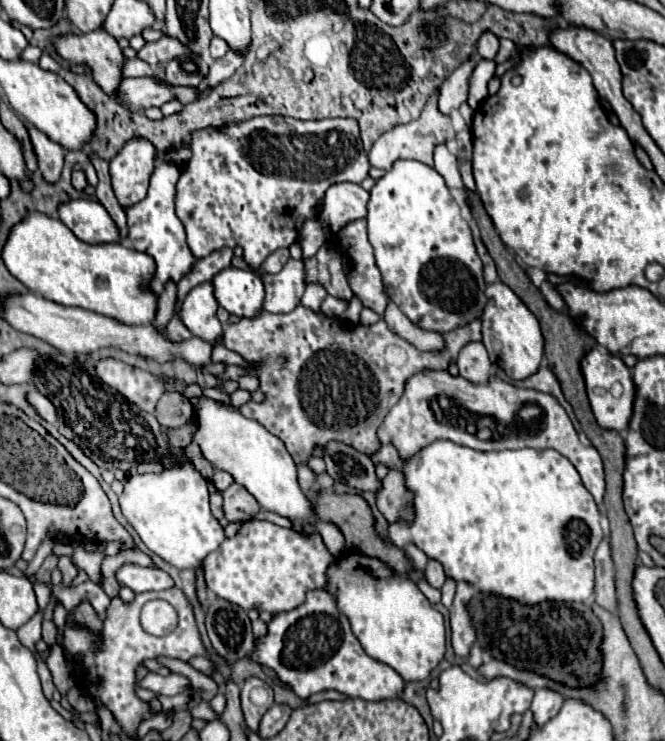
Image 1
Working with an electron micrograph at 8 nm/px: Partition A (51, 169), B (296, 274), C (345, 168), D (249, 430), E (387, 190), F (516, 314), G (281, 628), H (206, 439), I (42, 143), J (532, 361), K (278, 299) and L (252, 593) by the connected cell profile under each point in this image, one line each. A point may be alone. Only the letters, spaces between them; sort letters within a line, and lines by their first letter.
A I
B K
C
D H
E
F J
G
L

